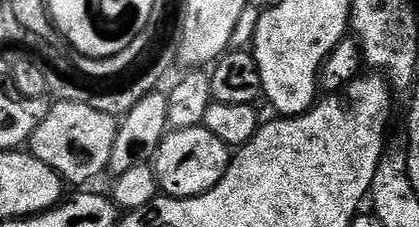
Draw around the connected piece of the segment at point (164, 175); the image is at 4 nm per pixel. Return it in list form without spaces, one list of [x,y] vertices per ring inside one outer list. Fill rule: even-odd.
[[[203,125],[193,128],[171,130],[163,137],[153,159],[155,178],[159,181],[160,191],[169,198],[196,198],[209,192],[225,176],[231,167],[233,154],[226,144],[217,140],[213,132]]]

